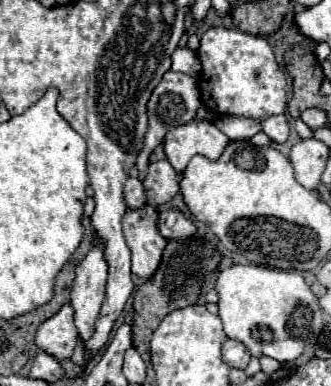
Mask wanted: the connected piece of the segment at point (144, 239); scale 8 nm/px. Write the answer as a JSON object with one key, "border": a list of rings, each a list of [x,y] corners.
{"border":[[[153,205],[127,209],[123,217],[123,235],[131,249],[131,271],[143,279],[149,279],[157,271],[167,245],[157,223],[159,211]]]}

